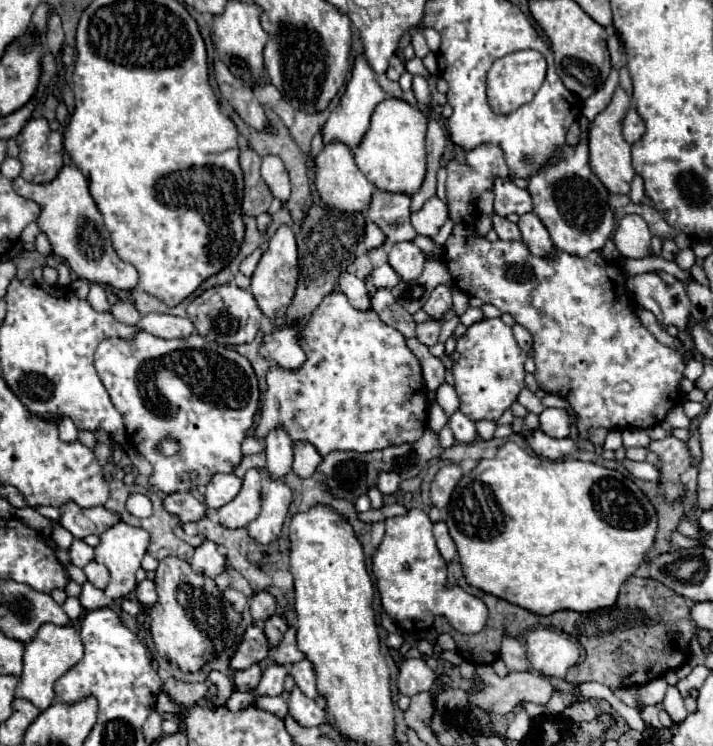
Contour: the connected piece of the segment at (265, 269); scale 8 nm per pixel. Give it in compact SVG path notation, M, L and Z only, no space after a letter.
M280 225L278 231L270 237L268 249L262 253L262 259L252 275L252 295L260 307L260 311L270 317L278 319L286 313L288 305L292 303L294 289L298 281L298 249L296 249L296 237L294 231L288 225Z

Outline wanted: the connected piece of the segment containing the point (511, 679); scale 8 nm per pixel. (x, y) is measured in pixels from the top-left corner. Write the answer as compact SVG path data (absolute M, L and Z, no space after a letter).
M476 665L476 675L484 685L476 701L488 713L506 715L522 701L546 705L554 693L548 677L530 671L498 677L490 665Z

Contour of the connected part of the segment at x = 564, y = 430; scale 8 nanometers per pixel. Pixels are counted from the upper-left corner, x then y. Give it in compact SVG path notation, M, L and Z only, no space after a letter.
M544 409L540 415L540 429L550 437L568 437L570 435L570 417L564 409Z

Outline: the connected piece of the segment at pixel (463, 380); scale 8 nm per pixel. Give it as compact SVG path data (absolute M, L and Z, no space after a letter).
M484 319L468 327L466 335L458 339L456 351L460 359L454 363L452 373L456 381L456 393L460 399L460 411L472 421L500 419L500 415L516 401L524 389L524 361L526 353L518 347L512 327L504 325L502 319Z

